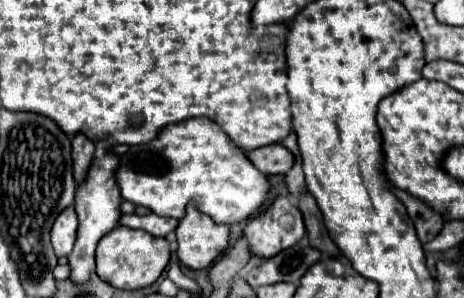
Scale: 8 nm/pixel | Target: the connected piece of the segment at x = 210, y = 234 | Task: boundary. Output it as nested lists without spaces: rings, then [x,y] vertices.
[[[188,206],[186,216],[176,228],[178,238],[178,258],[184,266],[192,270],[208,268],[222,250],[228,248],[230,228],[226,224],[216,224],[206,214]]]

